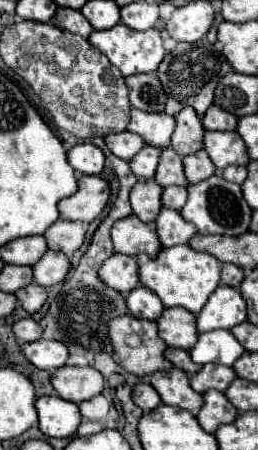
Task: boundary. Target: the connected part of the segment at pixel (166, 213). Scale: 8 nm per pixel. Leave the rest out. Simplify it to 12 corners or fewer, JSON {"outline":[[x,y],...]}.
{"outline":[[161,209],[157,235],[163,247],[187,243],[197,227],[179,211]]}

